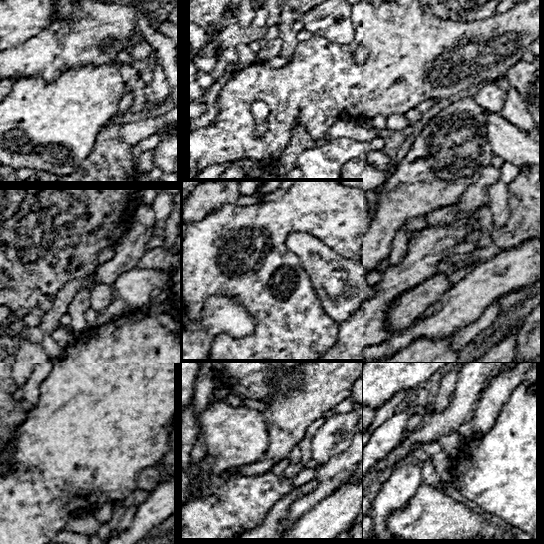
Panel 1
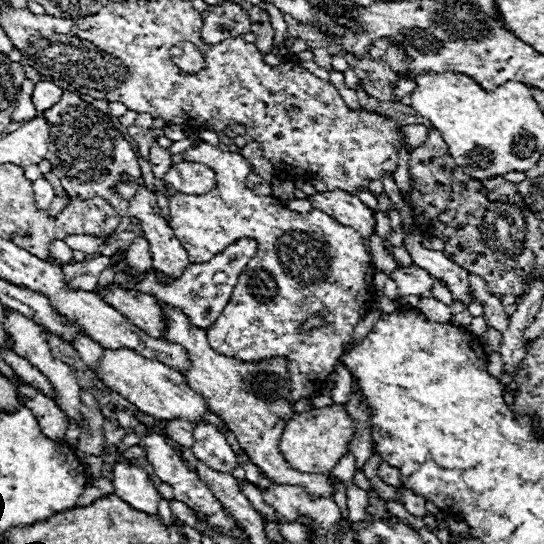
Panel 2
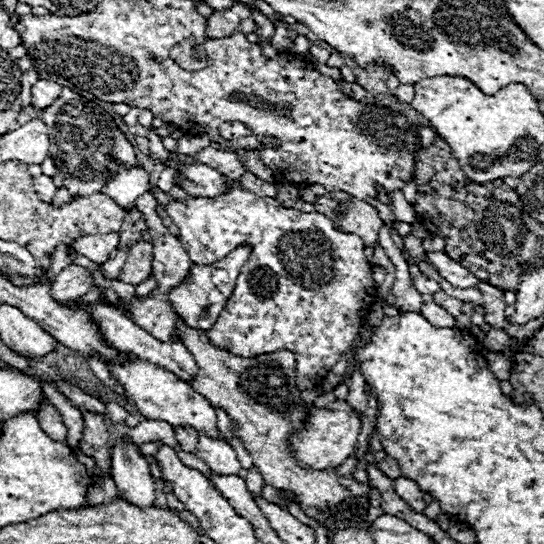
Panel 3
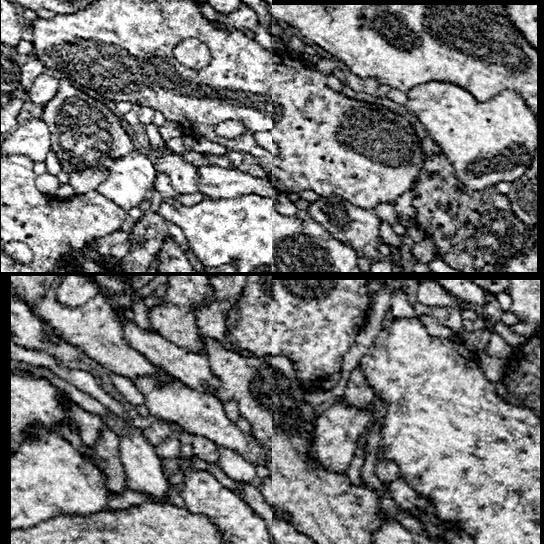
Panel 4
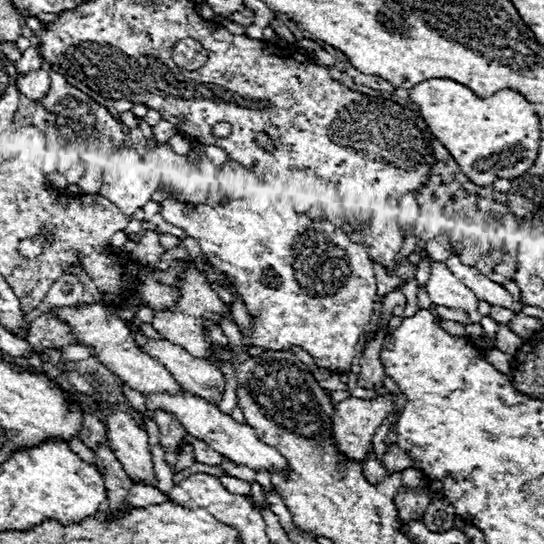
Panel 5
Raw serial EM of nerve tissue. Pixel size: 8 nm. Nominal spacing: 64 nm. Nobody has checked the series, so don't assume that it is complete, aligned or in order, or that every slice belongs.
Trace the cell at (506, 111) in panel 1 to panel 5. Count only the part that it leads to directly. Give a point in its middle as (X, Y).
(31, 60)

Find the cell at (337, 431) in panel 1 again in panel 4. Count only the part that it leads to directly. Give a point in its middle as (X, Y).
(236, 467)

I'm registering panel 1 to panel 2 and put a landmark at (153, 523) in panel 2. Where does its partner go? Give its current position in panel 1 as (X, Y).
(381, 517)

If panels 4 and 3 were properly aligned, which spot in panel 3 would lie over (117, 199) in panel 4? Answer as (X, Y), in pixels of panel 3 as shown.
(117, 200)

